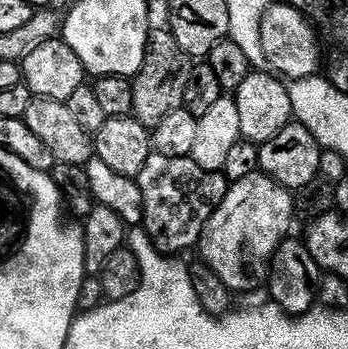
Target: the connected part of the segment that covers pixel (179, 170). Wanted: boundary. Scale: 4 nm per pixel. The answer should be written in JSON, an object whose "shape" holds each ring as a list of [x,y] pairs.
{"shape":[[[157,151],[151,152],[136,180],[144,195],[142,225],[159,253],[167,255],[181,254],[181,249],[195,248],[201,242],[204,227],[228,188],[224,172],[200,167],[193,156],[169,157]]]}

